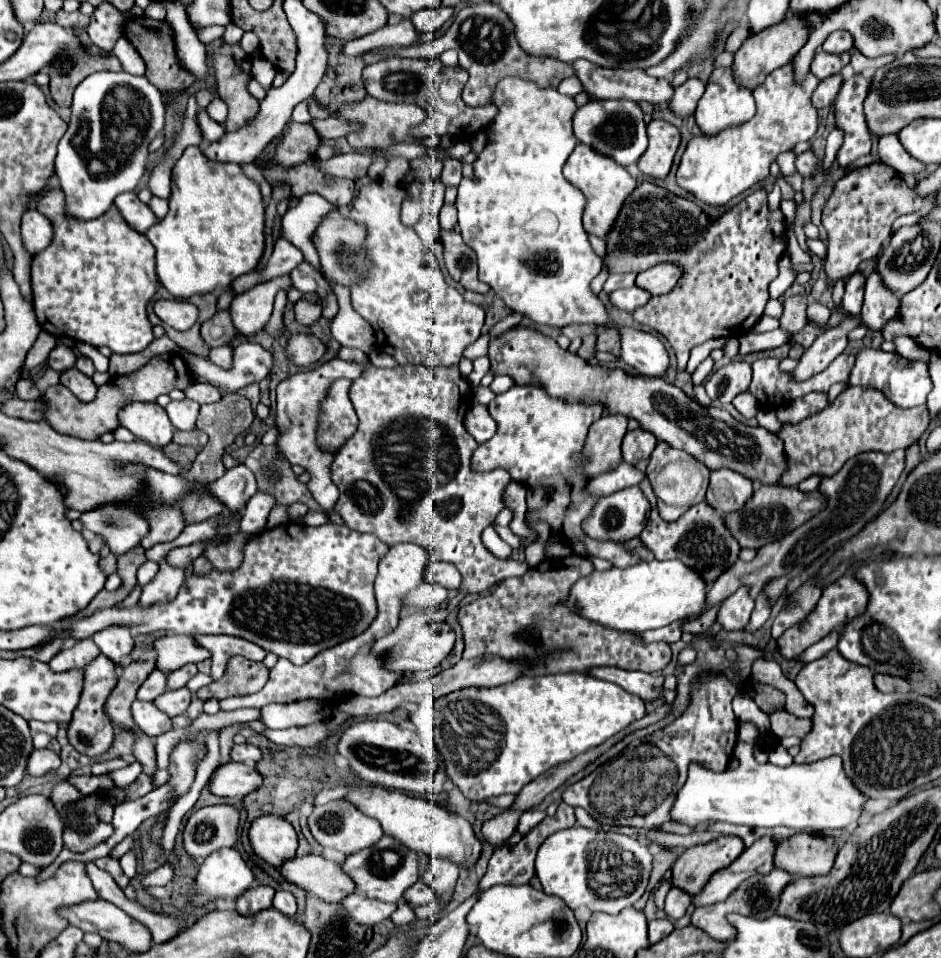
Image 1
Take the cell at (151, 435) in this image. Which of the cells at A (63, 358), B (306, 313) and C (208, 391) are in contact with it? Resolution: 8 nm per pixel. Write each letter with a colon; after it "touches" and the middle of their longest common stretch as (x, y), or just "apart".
A: apart
B: apart
C: apart

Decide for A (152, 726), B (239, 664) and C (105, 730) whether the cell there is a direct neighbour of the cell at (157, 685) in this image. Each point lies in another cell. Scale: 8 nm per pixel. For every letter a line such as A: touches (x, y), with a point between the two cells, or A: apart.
A: touches (144, 700)
B: apart
C: apart

